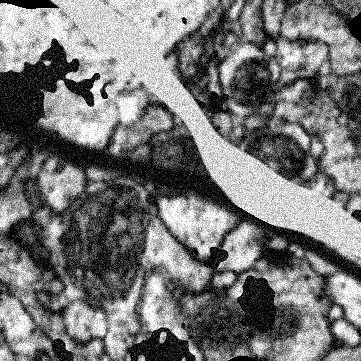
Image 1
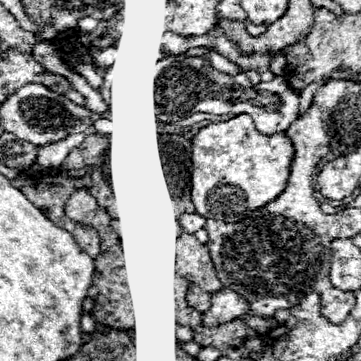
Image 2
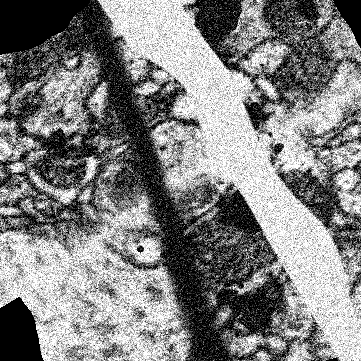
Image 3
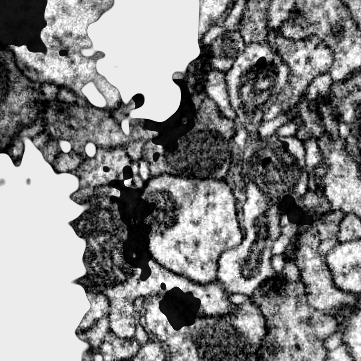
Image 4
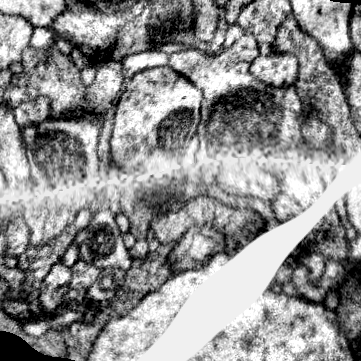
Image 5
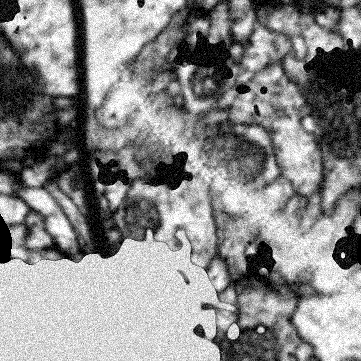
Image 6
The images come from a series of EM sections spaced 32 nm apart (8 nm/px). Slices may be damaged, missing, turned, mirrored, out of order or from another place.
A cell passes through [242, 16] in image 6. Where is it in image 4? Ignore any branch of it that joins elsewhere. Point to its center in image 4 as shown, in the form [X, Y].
[284, 1]

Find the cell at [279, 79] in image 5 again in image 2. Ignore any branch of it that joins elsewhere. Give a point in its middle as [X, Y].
[353, 268]

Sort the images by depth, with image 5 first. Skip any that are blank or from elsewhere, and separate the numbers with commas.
5, 6, 3, 1, 4, 2

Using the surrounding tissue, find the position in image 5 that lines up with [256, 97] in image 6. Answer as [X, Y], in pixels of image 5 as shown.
[58, 211]

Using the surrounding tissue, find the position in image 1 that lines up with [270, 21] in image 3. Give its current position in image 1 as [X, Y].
[283, 305]

